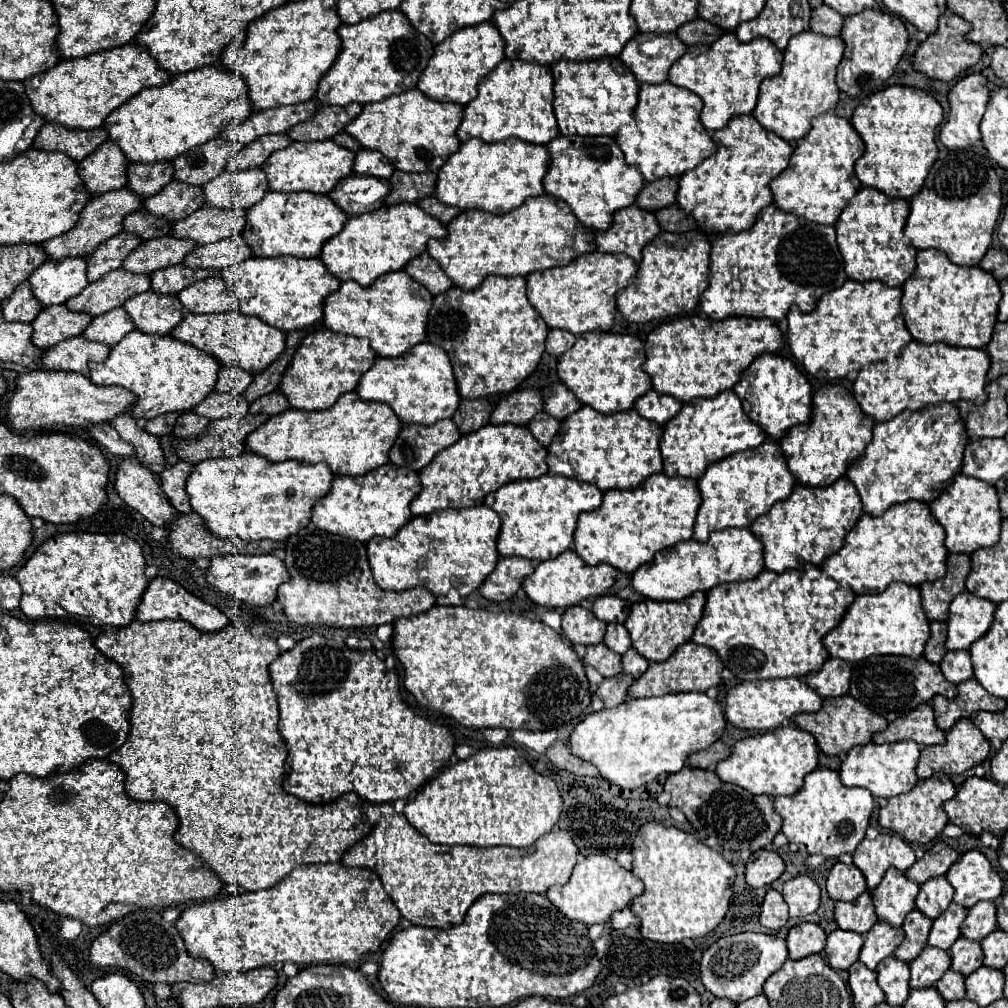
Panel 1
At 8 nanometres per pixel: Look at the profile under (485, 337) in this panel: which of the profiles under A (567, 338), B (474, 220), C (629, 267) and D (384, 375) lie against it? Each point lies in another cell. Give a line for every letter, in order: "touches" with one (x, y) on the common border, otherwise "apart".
A: touches (545, 339)
B: touches (483, 280)
C: touches (533, 307)
D: touches (454, 378)

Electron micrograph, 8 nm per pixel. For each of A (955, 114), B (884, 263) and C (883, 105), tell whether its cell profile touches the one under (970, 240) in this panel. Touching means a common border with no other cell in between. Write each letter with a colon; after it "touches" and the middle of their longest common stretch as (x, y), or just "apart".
A: touches (949, 148)
B: touches (903, 228)
C: touches (927, 174)

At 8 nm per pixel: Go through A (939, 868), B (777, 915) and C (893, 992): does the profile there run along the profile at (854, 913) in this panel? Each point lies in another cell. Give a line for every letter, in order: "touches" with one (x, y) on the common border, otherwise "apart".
A: apart
B: apart
C: apart

